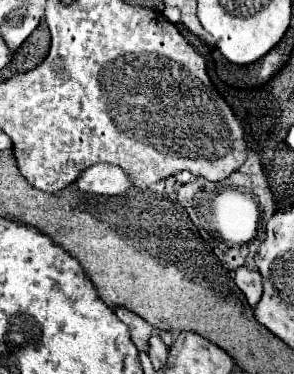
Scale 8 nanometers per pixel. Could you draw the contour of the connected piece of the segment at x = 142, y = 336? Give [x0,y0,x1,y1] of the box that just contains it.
[114,306,152,350]

